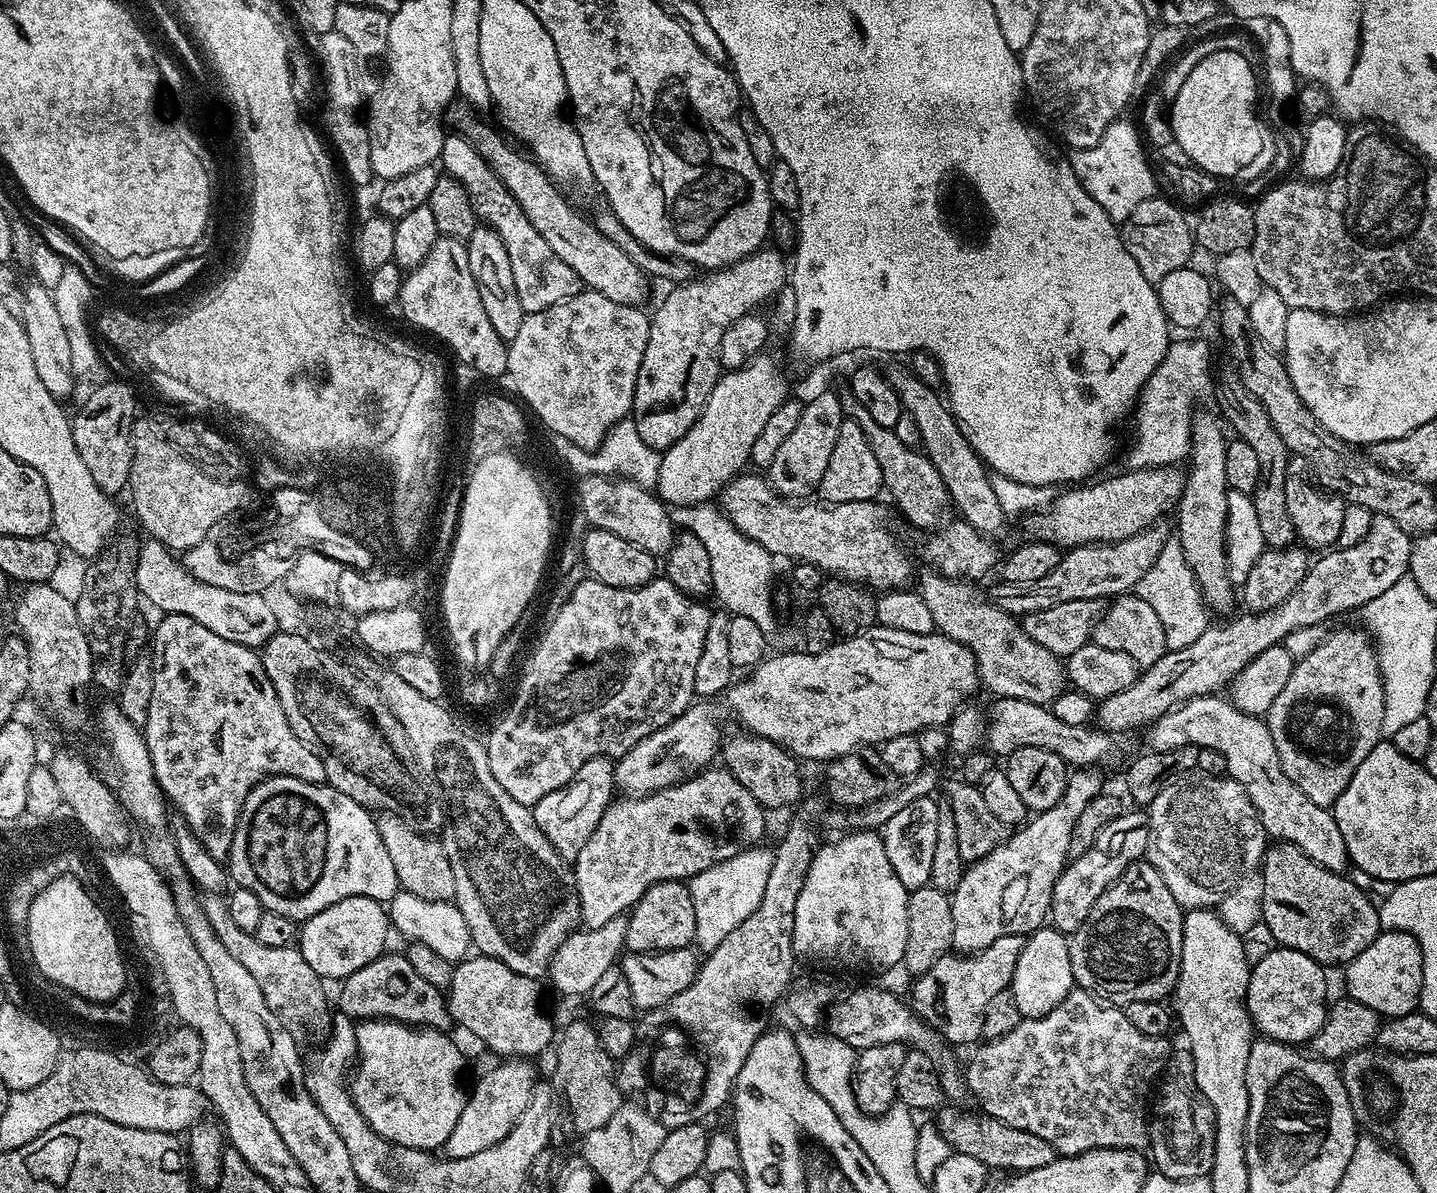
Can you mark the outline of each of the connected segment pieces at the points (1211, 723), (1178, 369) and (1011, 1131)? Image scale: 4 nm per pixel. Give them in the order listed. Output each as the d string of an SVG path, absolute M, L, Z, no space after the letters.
M1220 694L1195 696L1158 718L1147 729L1147 747L1154 752L1178 750L1178 746L1187 744L1201 750L1213 748L1218 755L1224 756L1227 775L1250 794L1250 802L1254 802L1254 810L1258 810L1265 833L1272 836L1273 841L1298 846L1306 858L1318 862L1318 866L1326 870L1347 873L1350 861L1346 842L1342 842L1342 832L1338 830L1338 822L1334 822L1331 811L1310 802L1310 798L1290 782L1282 770L1267 723L1259 716L1243 712L1231 699L1223 700L1222 697Z
M1176 340L1168 346L1168 353L1162 358L1158 370L1150 374L1150 378L1140 389L1140 398L1134 409L1136 420L1136 441L1128 448L1129 469L1134 468L1167 468L1187 461L1192 446L1192 407L1196 399L1208 388L1208 371L1212 368L1212 352L1204 340Z
M941 1107L935 1113L937 1116L934 1117L936 1128L942 1134L942 1138L946 1138L953 1152L970 1154L972 1158L978 1158L990 1170L1005 1168L1005 1173L1008 1174L1038 1170L1038 1166L1050 1166L1050 1162L1058 1159L1056 1148L1050 1146L1046 1138L1038 1138L1038 1134L1018 1130L987 1114L967 1116L966 1113L959 1112L956 1108L959 1107Z

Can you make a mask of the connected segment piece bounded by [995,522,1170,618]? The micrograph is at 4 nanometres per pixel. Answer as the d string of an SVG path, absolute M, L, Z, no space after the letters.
M1157 522L1144 532L1134 534L1134 538L1119 540L1113 544L1081 544L1079 548L1067 549L1061 555L1058 566L1046 574L1046 578L1038 578L1038 582L1029 584L1006 584L997 583L995 599L1000 605L1000 609L1009 612L1011 616L1022 618L1034 610L1050 610L1050 606L1058 606L1058 602L1082 602L1083 600L1102 600L1115 598L1131 593L1140 578L1154 564L1156 557L1162 551L1163 544L1170 537L1170 528L1164 522Z

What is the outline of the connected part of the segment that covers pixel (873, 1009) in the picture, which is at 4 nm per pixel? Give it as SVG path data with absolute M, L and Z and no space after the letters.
M856 988L849 996L835 1001L826 1013L827 1031L839 1040L845 1040L851 1048L857 1050L878 1046L879 1044L905 1044L909 1049L924 1052L934 1062L940 1075L940 1089L952 1102L969 1099L968 1081L965 1073L956 1065L951 1056L949 1045L935 1028L929 1028L907 1003L904 1004L892 992L884 988Z

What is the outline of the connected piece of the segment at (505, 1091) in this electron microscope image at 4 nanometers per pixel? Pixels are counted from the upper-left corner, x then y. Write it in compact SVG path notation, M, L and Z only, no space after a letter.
M508 1058L496 1063L500 1064L494 1065L467 1093L462 1118L458 1118L458 1126L454 1126L442 1149L447 1159L471 1158L473 1154L494 1146L494 1142L502 1142L502 1138L514 1130L518 1118L522 1118L530 1093L538 1084L536 1068L532 1065L535 1063L524 1058Z

